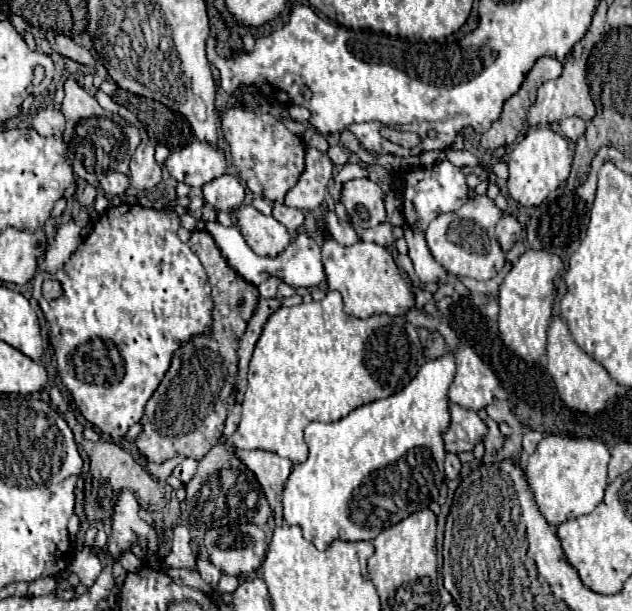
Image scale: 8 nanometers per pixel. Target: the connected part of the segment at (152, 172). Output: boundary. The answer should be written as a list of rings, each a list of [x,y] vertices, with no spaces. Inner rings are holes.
[[[145,138],[131,160],[131,186],[151,190],[161,182],[161,166],[155,162],[155,146]]]

